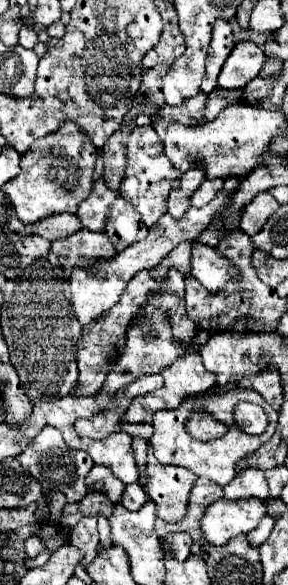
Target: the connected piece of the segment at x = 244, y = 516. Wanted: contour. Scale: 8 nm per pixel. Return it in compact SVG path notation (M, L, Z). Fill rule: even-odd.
M218 499L208 505L202 517L202 531L212 545L226 545L232 537L256 529L260 519L268 513L266 501L250 499Z

